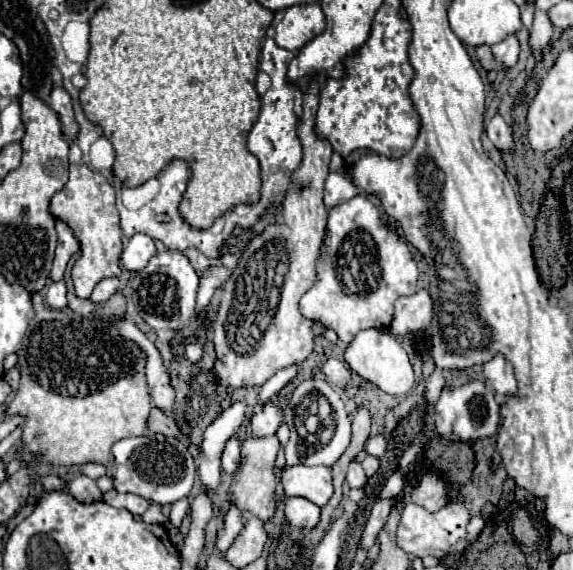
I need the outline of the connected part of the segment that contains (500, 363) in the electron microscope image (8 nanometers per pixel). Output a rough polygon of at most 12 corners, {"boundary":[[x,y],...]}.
{"boundary":[[503,355],[483,363],[499,395],[517,391],[513,367]]}

